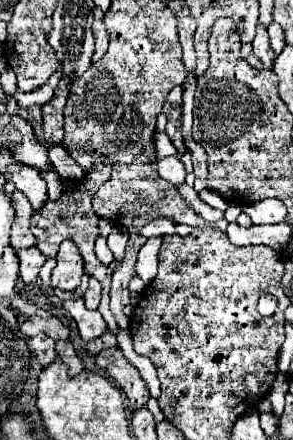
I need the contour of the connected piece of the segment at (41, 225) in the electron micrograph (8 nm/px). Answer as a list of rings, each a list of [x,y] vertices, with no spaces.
[[[99,158],[99,160],[95,162],[93,170],[89,170],[89,172],[85,174],[85,180],[83,180],[71,194],[67,194],[67,192],[61,194],[61,198],[59,198],[57,202],[51,202],[51,200],[49,200],[49,202],[43,206],[41,212],[35,212],[35,214],[31,216],[31,232],[33,232],[35,238],[37,238],[37,248],[39,248],[47,258],[55,258],[55,256],[57,256],[59,244],[61,244],[65,238],[73,240],[73,242],[79,246],[79,252],[81,252],[81,256],[83,256],[83,260],[85,260],[85,272],[87,272],[89,276],[95,276],[95,278],[103,284],[103,298],[101,298],[101,304],[99,304],[99,312],[101,312],[101,316],[105,318],[109,330],[111,330],[113,334],[117,334],[119,326],[115,324],[115,318],[113,318],[113,314],[111,314],[111,310],[109,310],[111,268],[103,266],[103,264],[97,260],[95,250],[93,250],[95,238],[99,236],[99,228],[97,228],[99,216],[97,216],[97,214],[93,212],[93,208],[91,208],[91,198],[93,198],[93,192],[109,178],[109,174],[111,174],[111,162],[105,160],[105,158]]]

